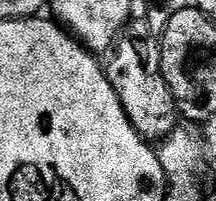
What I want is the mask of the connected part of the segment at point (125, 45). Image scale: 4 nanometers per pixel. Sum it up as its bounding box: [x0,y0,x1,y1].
[107,19,179,142]

